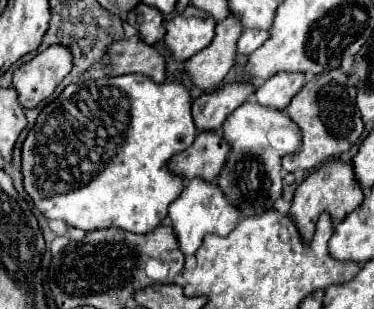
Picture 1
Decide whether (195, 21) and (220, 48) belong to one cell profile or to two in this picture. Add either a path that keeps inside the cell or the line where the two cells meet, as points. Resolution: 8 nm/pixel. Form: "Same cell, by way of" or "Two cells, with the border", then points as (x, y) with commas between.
Two cells, with the border (186, 63), (192, 59), (192, 56), (195, 56), (212, 43), (217, 23)

